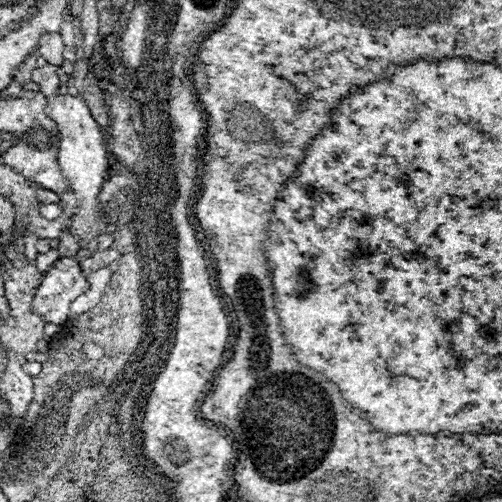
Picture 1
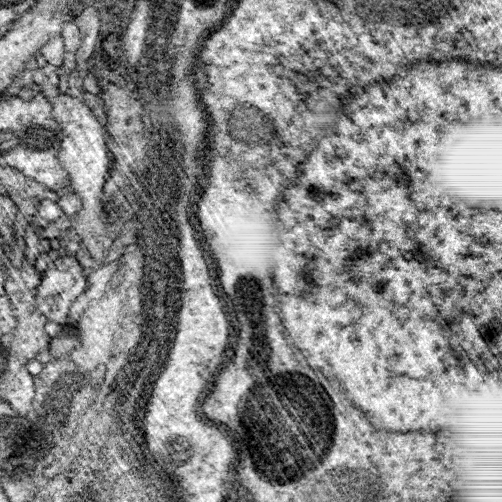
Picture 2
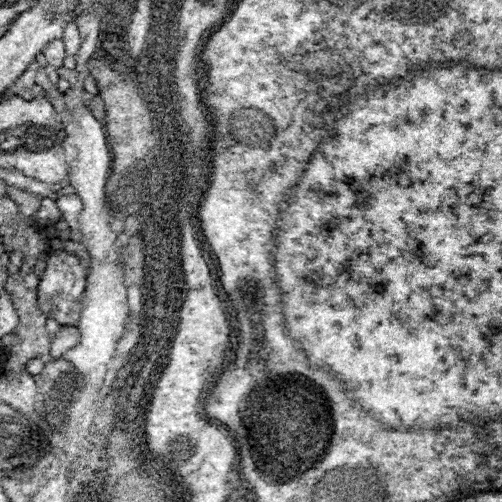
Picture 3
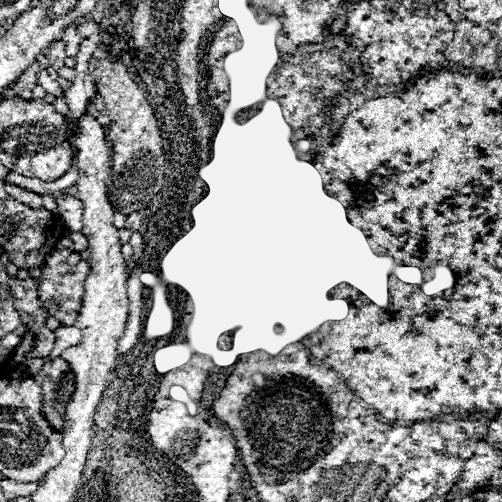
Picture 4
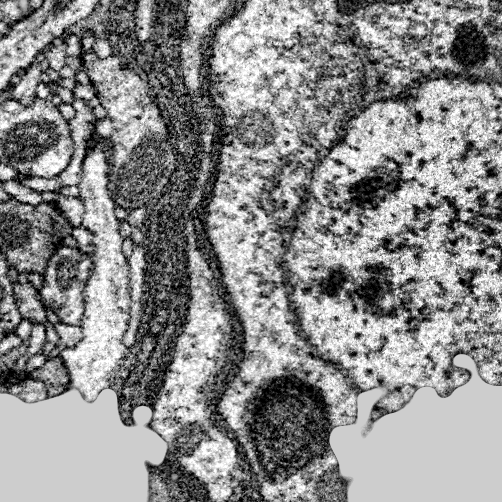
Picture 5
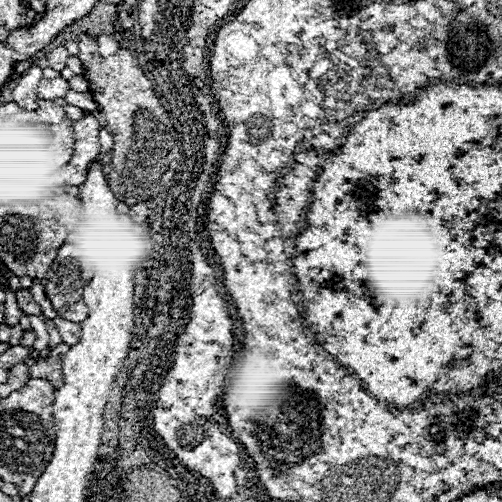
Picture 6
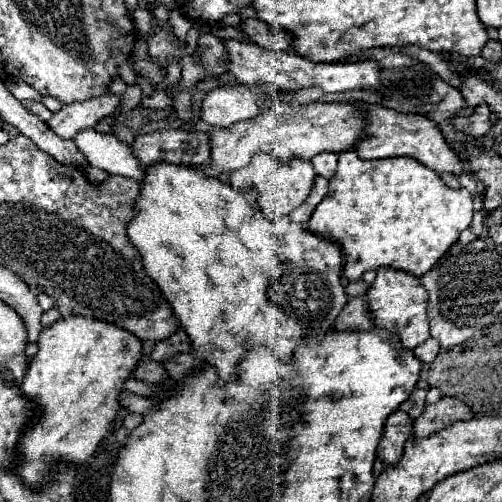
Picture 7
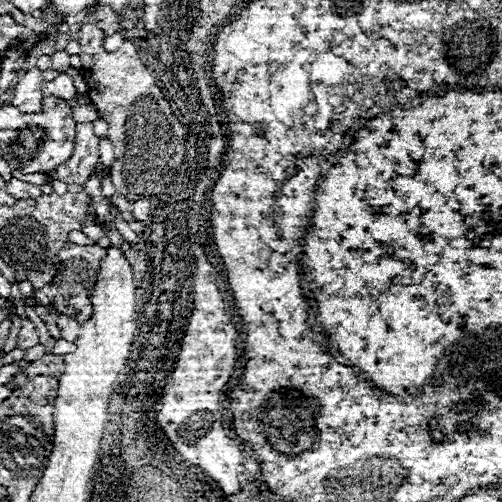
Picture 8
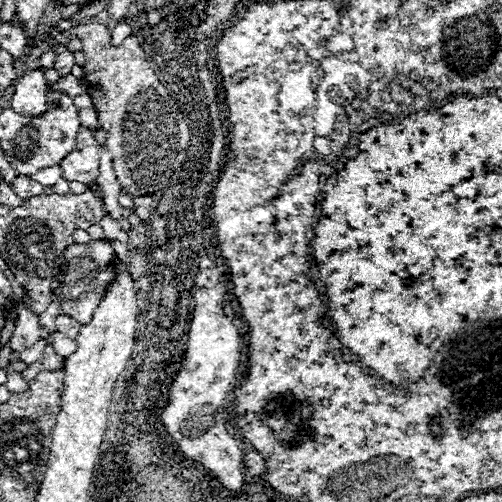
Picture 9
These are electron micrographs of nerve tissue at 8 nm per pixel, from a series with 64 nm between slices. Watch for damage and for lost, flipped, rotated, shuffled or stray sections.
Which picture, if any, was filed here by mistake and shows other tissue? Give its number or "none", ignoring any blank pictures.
7

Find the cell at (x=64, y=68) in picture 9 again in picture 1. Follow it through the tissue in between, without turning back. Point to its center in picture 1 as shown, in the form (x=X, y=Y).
(x=50, y=47)

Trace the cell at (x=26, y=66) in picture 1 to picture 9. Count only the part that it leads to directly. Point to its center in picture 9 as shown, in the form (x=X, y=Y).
(x=30, y=99)

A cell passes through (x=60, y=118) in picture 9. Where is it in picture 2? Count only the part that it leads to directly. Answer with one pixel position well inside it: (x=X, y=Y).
(x=23, y=134)

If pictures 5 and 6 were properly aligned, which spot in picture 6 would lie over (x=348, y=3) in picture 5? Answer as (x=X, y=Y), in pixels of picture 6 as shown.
(x=348, y=3)

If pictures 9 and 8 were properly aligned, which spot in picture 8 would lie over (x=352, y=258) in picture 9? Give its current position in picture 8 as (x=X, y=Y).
(x=352, y=258)

